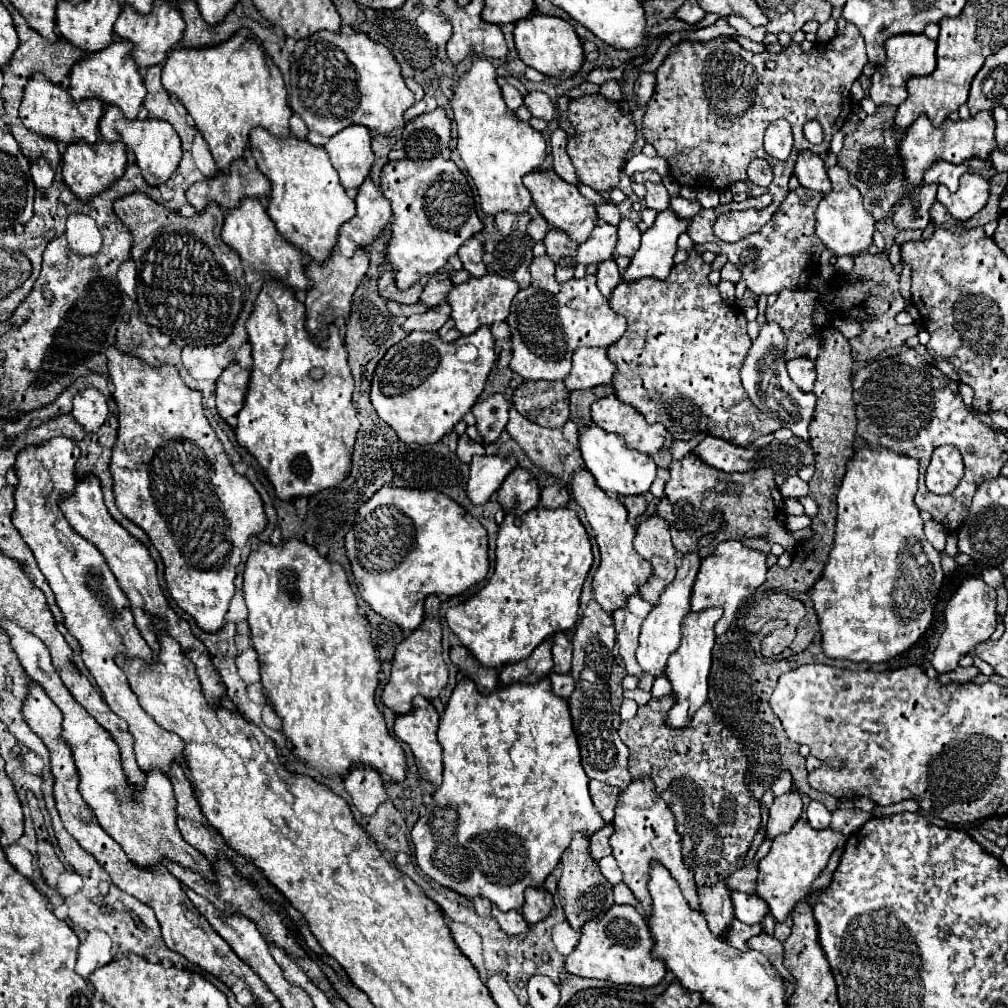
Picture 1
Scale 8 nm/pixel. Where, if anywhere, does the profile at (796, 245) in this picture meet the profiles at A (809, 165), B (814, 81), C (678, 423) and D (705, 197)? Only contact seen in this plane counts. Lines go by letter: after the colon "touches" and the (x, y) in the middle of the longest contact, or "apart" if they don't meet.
A: touches (811, 189)
B: touches (780, 203)
C: touches (690, 237)
D: touches (709, 208)

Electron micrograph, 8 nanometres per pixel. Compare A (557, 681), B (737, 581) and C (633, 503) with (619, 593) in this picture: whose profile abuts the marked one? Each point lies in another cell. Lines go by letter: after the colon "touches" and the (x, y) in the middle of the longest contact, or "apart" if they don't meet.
A: apart
B: apart
C: touches (625, 509)

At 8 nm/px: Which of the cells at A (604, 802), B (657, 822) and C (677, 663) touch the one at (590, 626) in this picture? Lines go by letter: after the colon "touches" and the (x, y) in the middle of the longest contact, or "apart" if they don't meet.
A: touches (605, 783)
B: touches (627, 784)
C: apart

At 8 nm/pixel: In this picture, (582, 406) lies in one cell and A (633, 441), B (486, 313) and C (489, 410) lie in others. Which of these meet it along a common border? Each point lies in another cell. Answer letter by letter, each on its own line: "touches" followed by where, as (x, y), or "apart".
A: touches (593, 402)
B: apart
C: apart

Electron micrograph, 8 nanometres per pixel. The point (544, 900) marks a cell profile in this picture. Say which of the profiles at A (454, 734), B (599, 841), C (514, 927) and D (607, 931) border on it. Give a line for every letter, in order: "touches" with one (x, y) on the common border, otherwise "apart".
A: touches (524, 894)
B: apart
C: touches (524, 917)
D: apart

